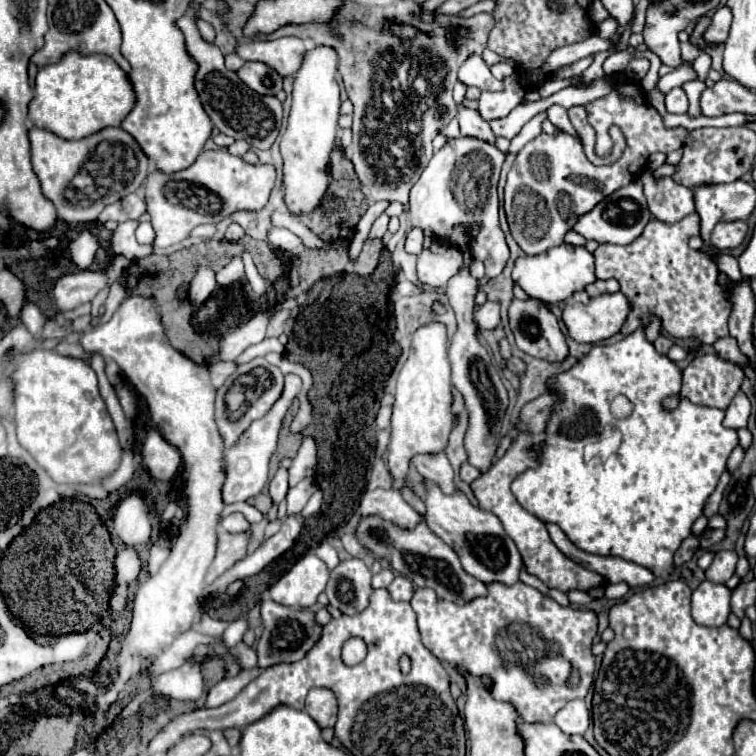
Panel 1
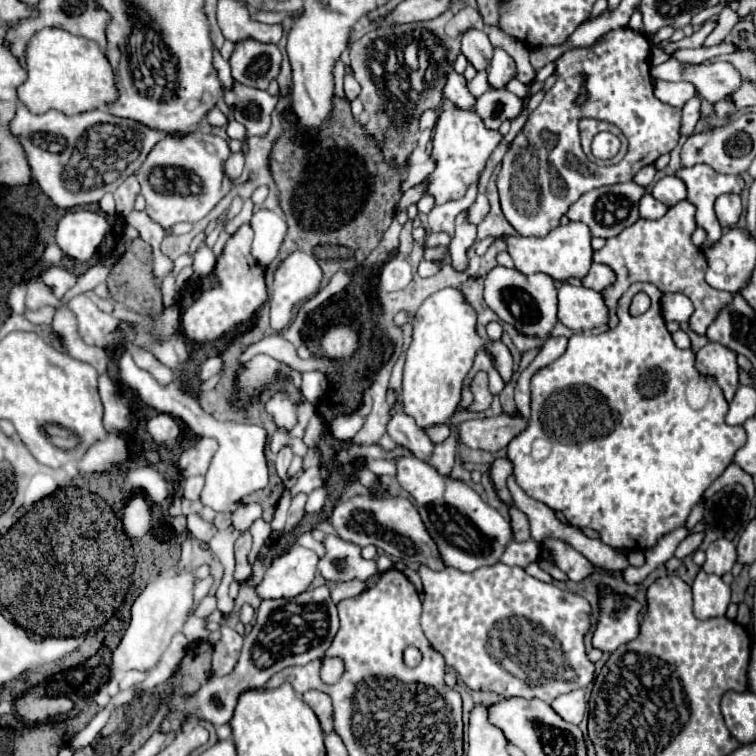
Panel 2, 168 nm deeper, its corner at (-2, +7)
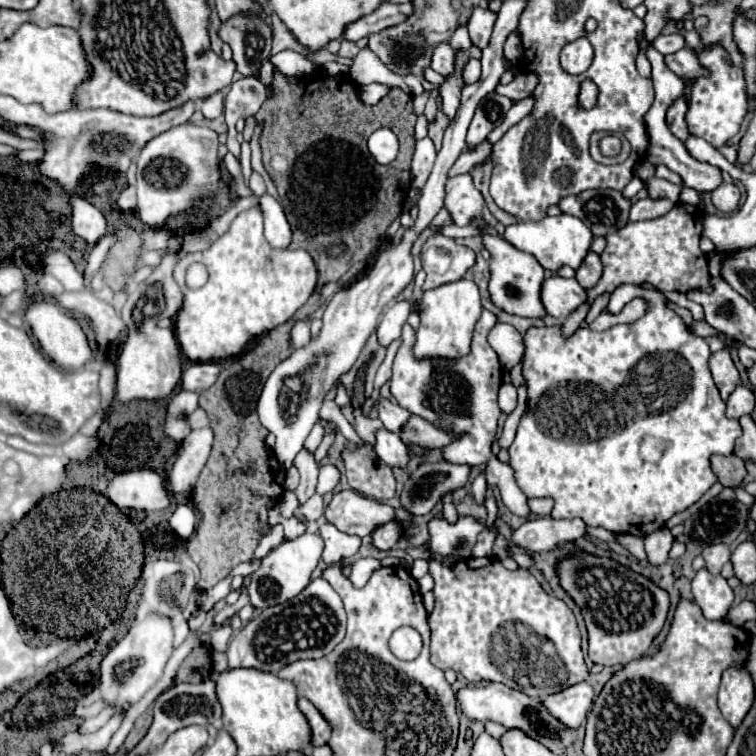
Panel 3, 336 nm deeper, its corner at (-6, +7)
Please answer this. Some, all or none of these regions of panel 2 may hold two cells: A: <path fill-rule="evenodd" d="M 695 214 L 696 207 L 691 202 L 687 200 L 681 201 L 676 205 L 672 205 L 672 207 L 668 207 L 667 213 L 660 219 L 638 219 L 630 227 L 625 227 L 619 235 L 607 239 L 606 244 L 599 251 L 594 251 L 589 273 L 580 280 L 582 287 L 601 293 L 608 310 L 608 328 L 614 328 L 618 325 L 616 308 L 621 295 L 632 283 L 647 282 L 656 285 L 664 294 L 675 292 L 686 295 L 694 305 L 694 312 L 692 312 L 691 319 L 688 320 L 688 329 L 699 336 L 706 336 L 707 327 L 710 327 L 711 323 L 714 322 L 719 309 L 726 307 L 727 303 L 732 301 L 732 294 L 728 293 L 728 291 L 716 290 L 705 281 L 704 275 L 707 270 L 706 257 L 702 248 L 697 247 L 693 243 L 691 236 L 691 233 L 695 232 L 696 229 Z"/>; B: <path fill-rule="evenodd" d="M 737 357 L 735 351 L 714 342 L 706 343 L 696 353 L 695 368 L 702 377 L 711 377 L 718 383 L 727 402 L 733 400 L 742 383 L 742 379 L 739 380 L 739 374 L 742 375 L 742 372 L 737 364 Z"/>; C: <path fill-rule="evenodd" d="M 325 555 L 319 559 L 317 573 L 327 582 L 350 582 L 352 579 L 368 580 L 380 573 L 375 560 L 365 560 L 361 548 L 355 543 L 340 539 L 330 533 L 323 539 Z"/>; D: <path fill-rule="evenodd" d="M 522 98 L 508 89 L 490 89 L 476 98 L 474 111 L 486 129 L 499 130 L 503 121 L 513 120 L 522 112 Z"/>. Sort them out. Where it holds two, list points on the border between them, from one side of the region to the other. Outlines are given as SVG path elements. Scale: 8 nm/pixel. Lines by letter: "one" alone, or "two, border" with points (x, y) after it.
A: two, border (592, 262), (605, 264), (615, 276), (614, 281), (600, 292)
B: one
C: one
D: one

